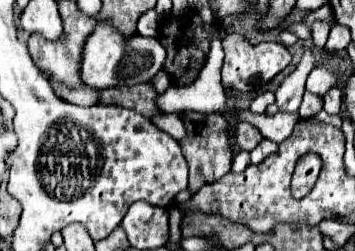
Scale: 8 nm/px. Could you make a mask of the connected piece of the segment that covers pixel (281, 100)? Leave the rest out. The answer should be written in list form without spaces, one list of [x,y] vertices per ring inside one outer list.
[[[306,51],[300,59],[300,63],[296,65],[296,69],[282,81],[282,85],[274,91],[276,95],[276,105],[280,107],[280,111],[288,111],[288,113],[296,113],[304,95],[304,83],[306,77],[310,75],[310,71],[314,69],[314,53]]]

